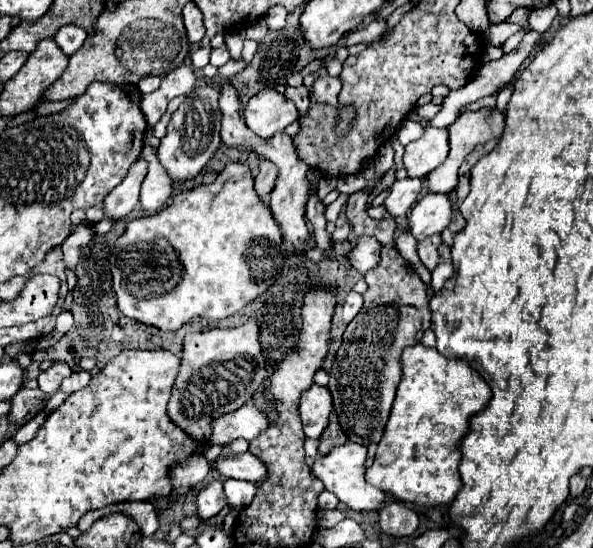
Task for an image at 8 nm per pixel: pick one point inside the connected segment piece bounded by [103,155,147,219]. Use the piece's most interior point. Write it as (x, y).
(125, 196)

